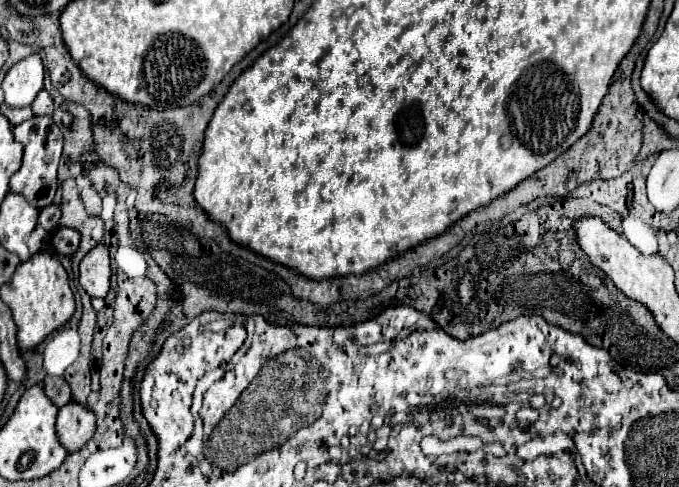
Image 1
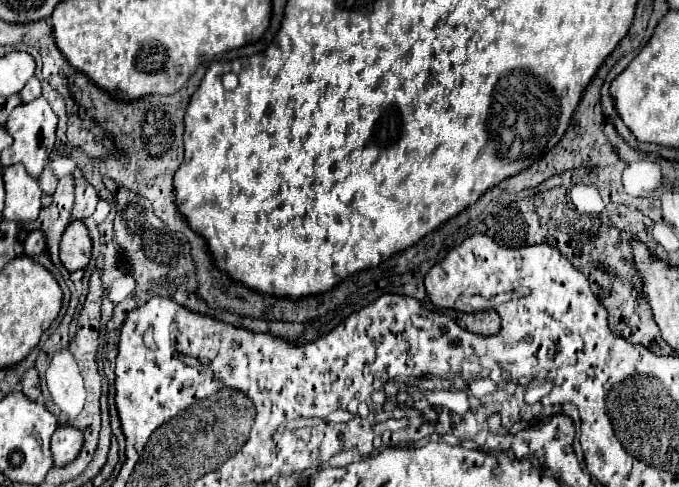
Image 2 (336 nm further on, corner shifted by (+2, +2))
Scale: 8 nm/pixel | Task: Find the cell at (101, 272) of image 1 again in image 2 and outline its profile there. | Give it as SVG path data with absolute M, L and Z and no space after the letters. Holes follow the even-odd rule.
M72 221L60 239L60 261L68 271L84 269L92 255L92 239L82 221Z

